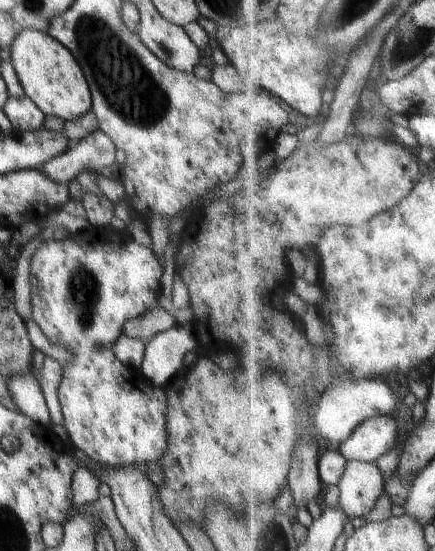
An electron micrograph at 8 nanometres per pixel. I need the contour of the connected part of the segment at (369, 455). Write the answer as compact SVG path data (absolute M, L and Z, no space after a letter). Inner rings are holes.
M384 415L365 420L340 450L349 461L378 462L396 438L398 422Z

